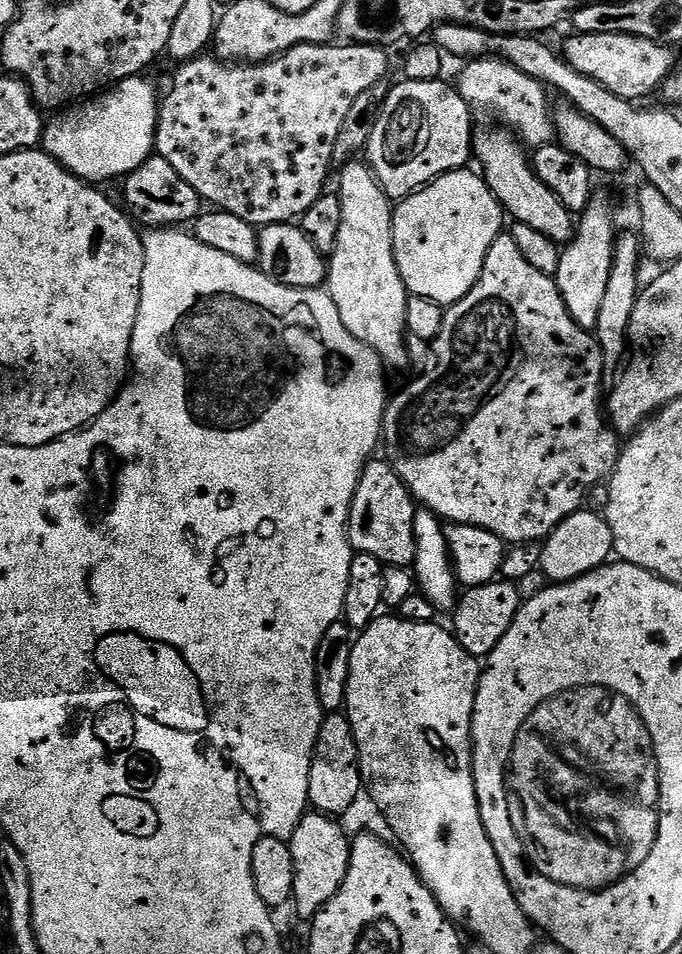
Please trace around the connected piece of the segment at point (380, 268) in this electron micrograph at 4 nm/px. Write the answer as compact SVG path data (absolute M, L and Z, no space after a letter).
M349 162L340 170L340 188L338 195L342 202L342 226L338 229L338 246L334 246L328 260L328 279L326 291L328 297L338 306L338 314L342 314L342 326L358 338L378 358L384 361L389 369L405 367L409 363L406 342L406 306L410 295L408 288L402 282L400 271L394 258L392 245L392 213L393 201L382 190L371 167L364 162Z

